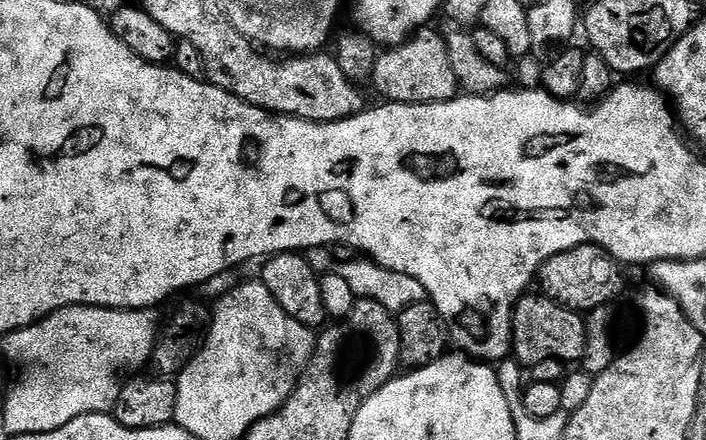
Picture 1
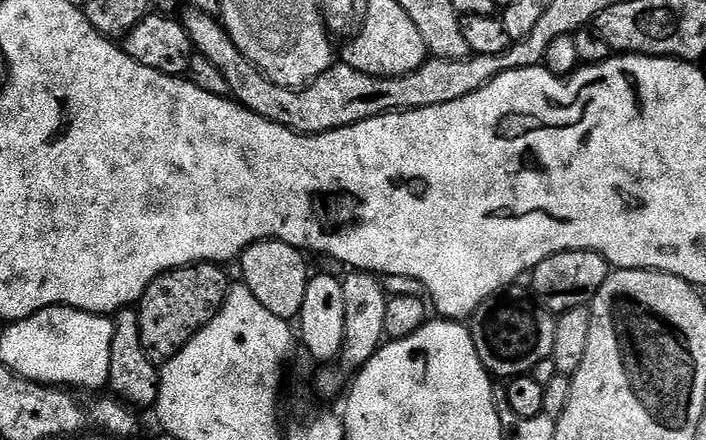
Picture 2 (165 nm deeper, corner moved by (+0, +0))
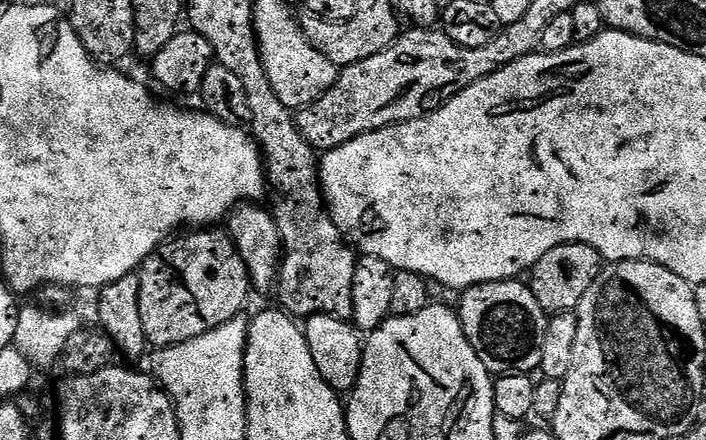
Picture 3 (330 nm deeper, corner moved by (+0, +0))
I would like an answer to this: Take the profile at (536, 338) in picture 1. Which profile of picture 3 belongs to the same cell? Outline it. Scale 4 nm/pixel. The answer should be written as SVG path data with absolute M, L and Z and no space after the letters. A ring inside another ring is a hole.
M523 279L476 284L472 288L464 288L462 295L464 297L460 300L458 315L464 336L493 377L518 374L519 372L532 374L541 367L542 348L545 345L550 316L549 313L542 310L538 298L534 298L531 287Z

